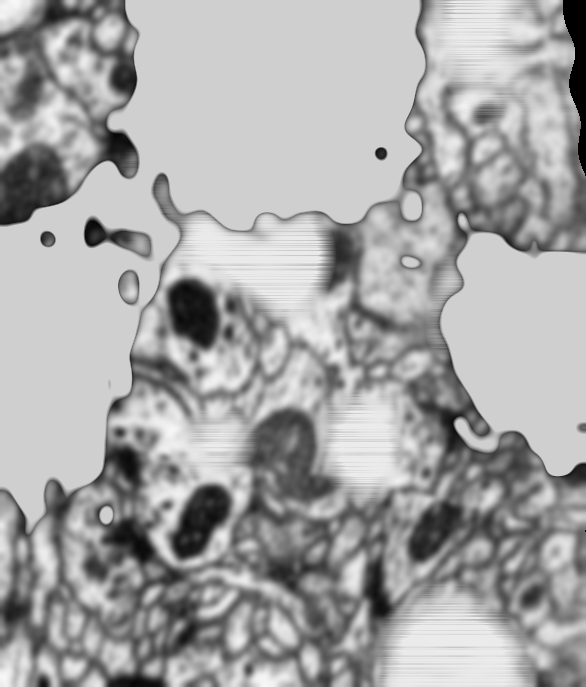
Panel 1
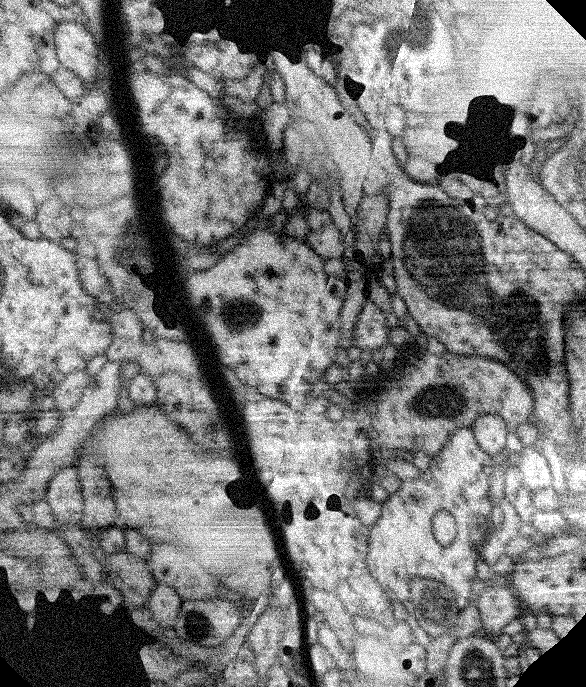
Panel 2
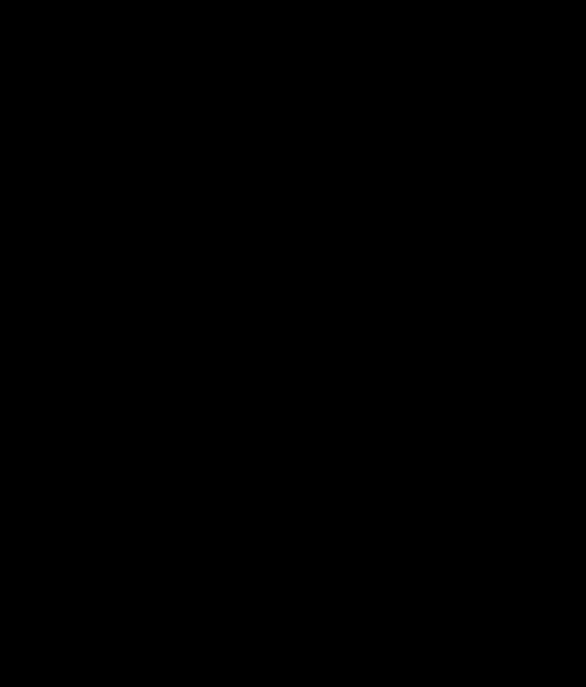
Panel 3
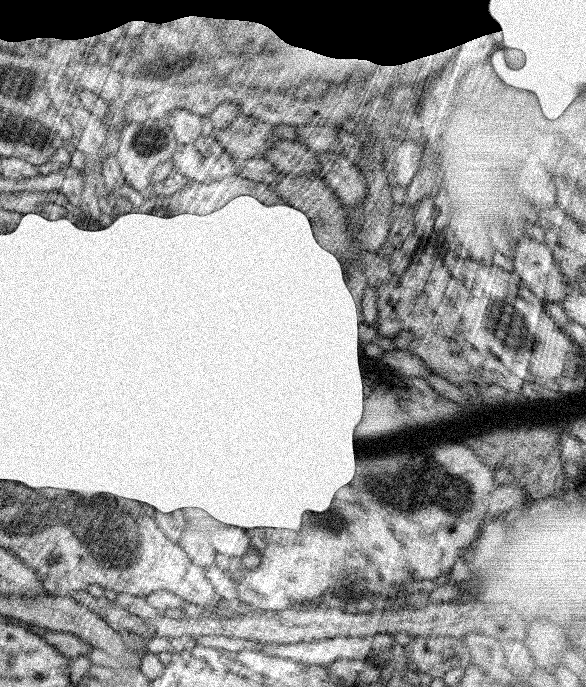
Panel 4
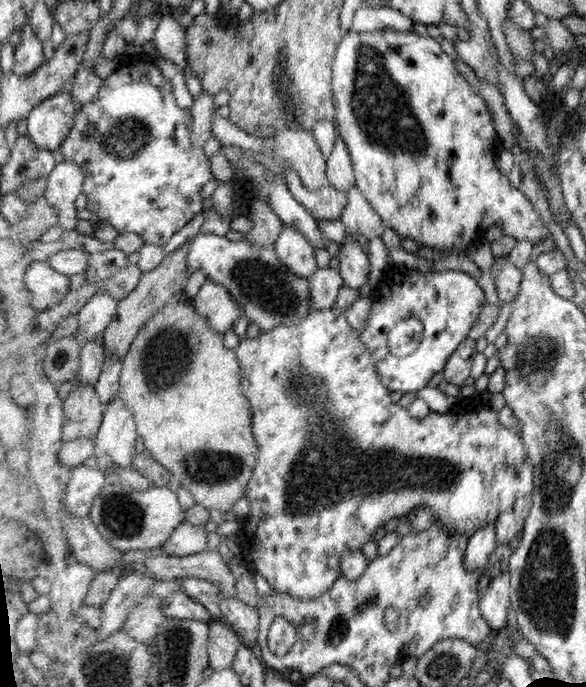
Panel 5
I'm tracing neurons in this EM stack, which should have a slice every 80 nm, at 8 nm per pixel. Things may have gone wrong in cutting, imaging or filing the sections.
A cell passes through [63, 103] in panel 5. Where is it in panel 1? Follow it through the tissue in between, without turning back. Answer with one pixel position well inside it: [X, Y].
[484, 496]

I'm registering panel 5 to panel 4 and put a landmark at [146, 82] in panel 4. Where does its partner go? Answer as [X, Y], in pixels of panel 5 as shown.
[53, 549]

